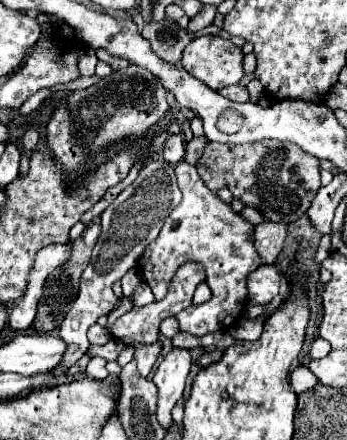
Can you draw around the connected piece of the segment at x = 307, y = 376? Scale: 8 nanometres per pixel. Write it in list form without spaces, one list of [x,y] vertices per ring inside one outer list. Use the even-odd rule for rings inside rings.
[[[299,365],[299,367],[293,371],[293,375],[291,375],[291,383],[293,383],[293,389],[295,389],[297,393],[303,393],[303,391],[315,387],[317,377],[315,377],[305,365]]]

